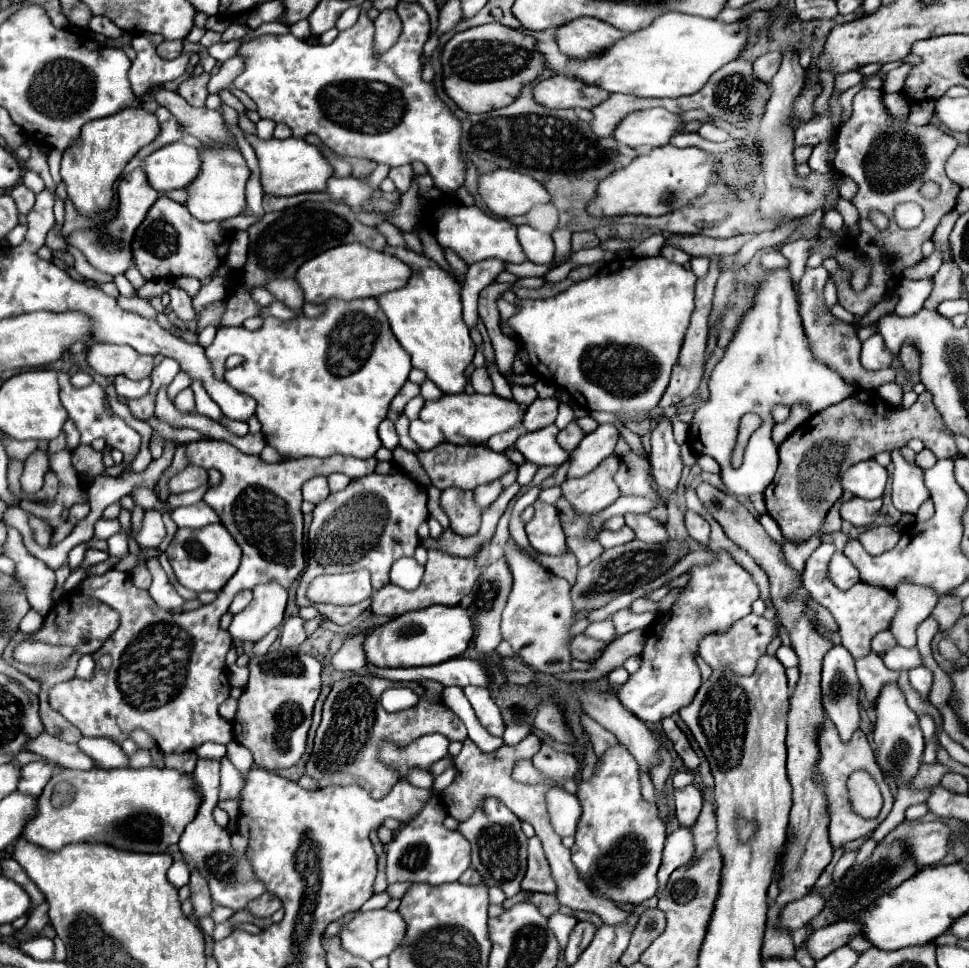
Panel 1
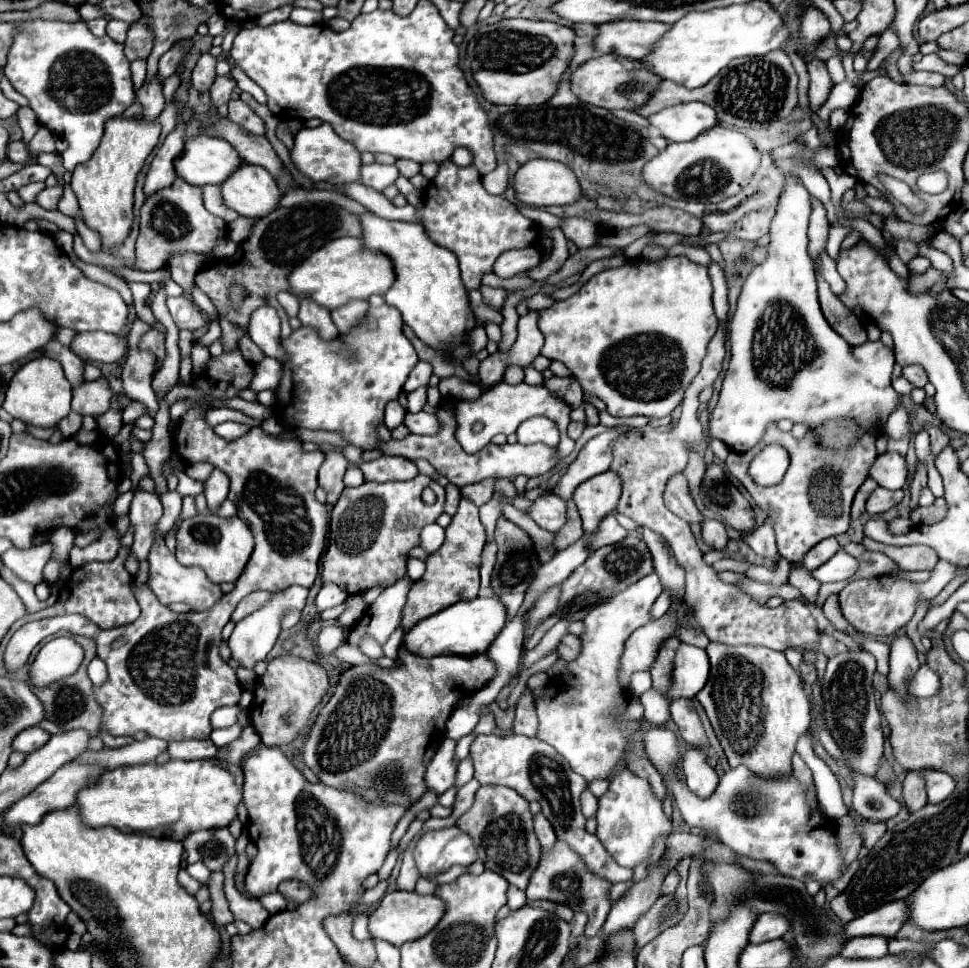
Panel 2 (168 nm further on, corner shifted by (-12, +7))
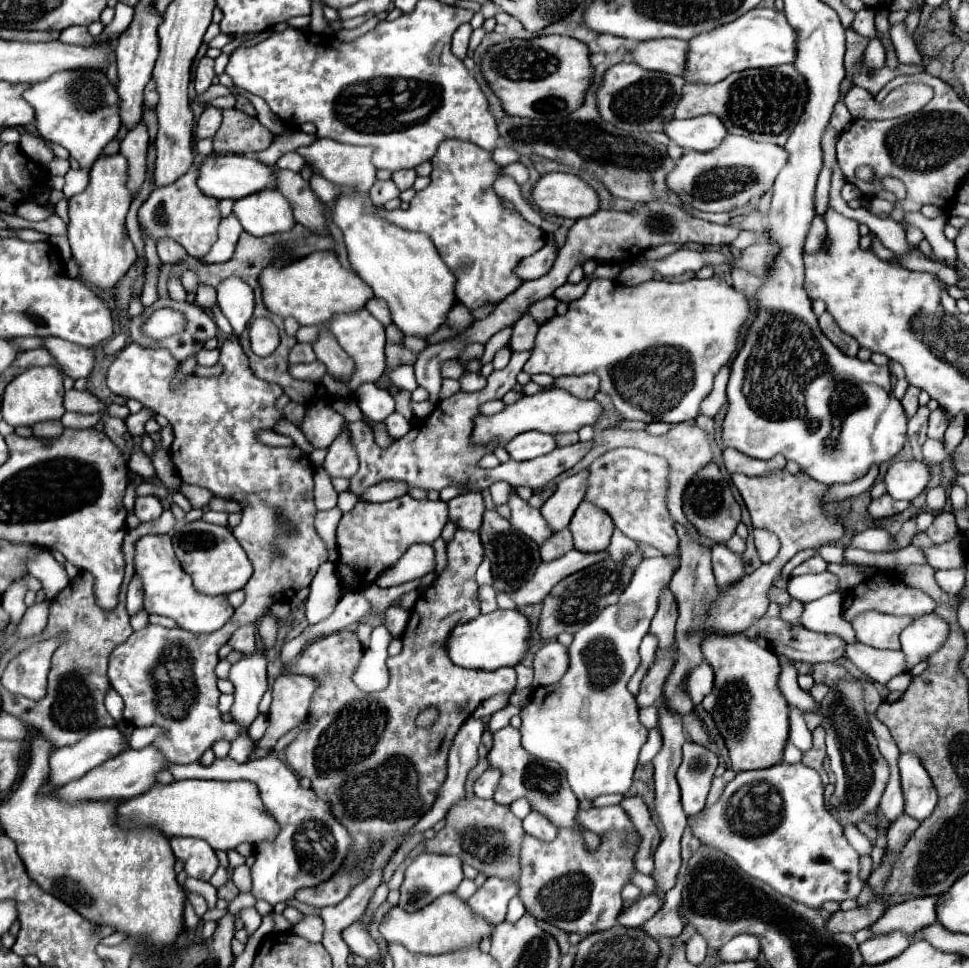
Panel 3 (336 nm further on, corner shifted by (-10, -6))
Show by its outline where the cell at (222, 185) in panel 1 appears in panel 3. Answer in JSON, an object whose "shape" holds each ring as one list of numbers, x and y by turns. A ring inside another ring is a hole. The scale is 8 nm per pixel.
{"shape":[[262,190,236,200,234,214,238,216,242,228,254,236,286,232,296,224,292,206,278,190]]}

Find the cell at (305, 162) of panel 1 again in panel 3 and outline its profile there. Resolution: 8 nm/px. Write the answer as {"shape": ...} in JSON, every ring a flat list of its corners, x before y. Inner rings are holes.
{"shape":[[318,138,314,144,299,147,296,152,300,156,304,156,306,162,312,164,314,172,318,172,320,176,326,176,330,182,334,182,336,186,342,186,346,190,368,192,372,188,372,184,376,182,376,168,372,164,374,146,350,146,350,144,332,142,330,138]]}

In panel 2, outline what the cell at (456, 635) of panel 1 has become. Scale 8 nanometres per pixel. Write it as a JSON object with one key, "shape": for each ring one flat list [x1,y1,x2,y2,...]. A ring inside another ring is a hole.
{"shape":[[476,597,472,601,460,601,454,603,424,621,418,621,410,631,404,633,402,647,408,653,420,655,420,657,436,657,436,655,478,655,482,653,492,639,500,633,500,629,506,623,506,609,498,597],[472,649,472,653,468,653]]}

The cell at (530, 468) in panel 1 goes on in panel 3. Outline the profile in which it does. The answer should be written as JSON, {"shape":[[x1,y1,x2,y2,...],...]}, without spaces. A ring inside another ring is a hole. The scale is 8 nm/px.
{"shape":[[550,388,546,392,538,392,534,396,524,396,512,406,506,406,500,414,494,416,478,416,474,422,474,434,472,440,478,444,488,444,492,438,498,438,500,444,506,444,506,440,514,438,516,434,528,432,528,430,540,430,546,434,560,434,560,432,576,432,582,426,594,426,598,418,602,416,604,408,596,400,580,400,572,396,566,390]]}

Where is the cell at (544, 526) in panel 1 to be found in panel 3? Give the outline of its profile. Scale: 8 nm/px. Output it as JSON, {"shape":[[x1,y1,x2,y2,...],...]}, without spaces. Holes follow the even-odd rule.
{"shape":[[516,490,510,492,508,506,510,506,510,510,512,510,510,524,512,524,514,528,518,528,522,534,526,534,528,538,532,538,532,540,538,542,538,544,542,544,542,542,546,542,546,538,550,538,550,528,546,526,546,520,542,518,540,510,530,508,530,506,516,494]]}

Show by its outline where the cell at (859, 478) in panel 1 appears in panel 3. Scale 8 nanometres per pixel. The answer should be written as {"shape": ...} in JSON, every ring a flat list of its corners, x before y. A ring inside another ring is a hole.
{"shape":[[920,460,894,462,886,472,886,488,894,500,914,500,930,482,932,468]]}

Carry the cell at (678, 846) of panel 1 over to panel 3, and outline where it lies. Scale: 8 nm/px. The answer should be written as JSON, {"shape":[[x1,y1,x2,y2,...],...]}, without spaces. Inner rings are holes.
{"shape":[[652,894,652,896,644,896,642,900,634,902,632,906,626,906,620,914,618,914,618,924,626,926,626,928,640,928,644,922,648,922,656,912,660,910,660,900]]}

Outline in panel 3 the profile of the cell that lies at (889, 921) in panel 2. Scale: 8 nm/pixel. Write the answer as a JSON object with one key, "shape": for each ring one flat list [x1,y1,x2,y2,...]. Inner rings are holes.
{"shape":[[922,896,892,906,884,912,884,916,878,922,870,926,872,936,890,934,894,930,902,930,904,934,914,934,922,930,922,926,930,926,936,922,936,904,938,896]]}

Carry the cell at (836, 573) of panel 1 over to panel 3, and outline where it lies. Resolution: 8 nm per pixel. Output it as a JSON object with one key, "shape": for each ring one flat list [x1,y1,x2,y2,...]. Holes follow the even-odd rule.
{"shape":[[830,572,810,574,810,576,794,576,788,582,788,594,794,600,800,600,804,604,818,600,826,594,832,594,836,590,838,590,838,578]]}

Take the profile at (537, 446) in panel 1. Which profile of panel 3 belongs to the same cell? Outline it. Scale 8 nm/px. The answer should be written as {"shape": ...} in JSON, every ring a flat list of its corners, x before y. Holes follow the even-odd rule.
{"shape":[[530,430,530,432,522,432,516,438,512,438,510,442,506,442,504,448,512,460,522,462,522,460,532,460,532,458,552,452,556,448,556,442,554,442,554,436,550,436,550,434]]}

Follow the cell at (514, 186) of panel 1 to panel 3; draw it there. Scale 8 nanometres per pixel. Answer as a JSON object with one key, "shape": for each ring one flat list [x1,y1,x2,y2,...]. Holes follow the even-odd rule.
{"shape":[[568,172,544,174,534,190,532,198,540,210,552,216,584,218,600,210,600,196,580,176]]}

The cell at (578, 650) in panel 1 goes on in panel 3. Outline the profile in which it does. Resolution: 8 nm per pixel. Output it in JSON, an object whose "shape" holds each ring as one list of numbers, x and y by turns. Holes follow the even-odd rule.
{"shape":[[558,642,542,646,534,656,534,688,556,684,568,670,568,648]]}

